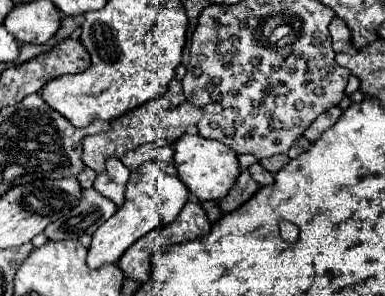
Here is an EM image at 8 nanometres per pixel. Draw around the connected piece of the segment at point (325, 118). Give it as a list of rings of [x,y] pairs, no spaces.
[[[333,107],[333,109],[325,111],[323,115],[319,115],[319,117],[311,123],[311,127],[305,131],[305,137],[307,137],[311,143],[317,141],[317,137],[319,137],[323,131],[327,131],[329,127],[333,127],[333,123],[339,119],[339,115],[341,115],[341,109],[339,109],[339,107]]]

